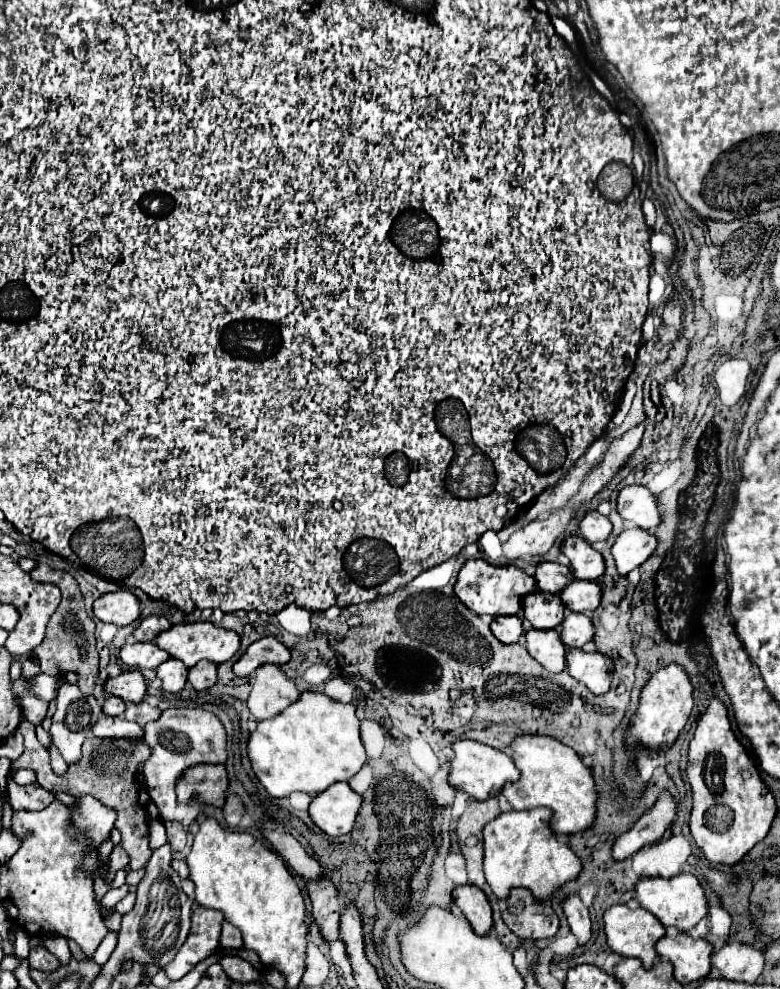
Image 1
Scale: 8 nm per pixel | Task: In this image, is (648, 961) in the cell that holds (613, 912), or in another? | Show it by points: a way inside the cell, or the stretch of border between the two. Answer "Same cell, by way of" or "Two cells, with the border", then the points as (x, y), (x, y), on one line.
Same cell, by way of (647, 948)

